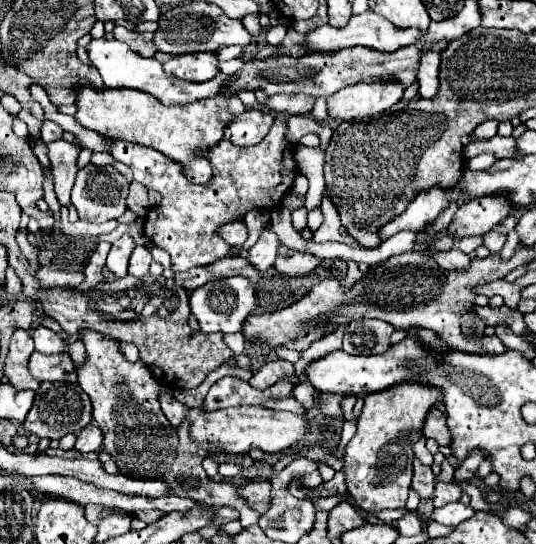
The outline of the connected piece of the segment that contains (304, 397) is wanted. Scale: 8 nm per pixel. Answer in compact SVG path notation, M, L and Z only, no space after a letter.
M299 381L299 383L293 387L293 397L295 397L305 409L311 409L313 403L315 403L315 389L313 389L313 385L309 385L309 381Z

